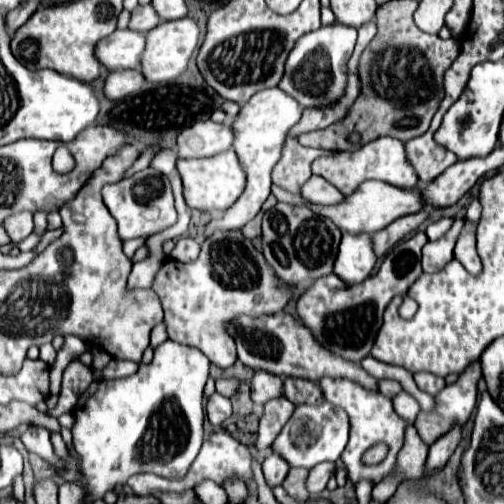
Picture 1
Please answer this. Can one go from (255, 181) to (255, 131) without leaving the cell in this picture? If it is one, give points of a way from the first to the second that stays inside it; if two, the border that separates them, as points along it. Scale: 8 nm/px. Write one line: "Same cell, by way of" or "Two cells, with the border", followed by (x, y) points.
Same cell, by way of (260, 166)

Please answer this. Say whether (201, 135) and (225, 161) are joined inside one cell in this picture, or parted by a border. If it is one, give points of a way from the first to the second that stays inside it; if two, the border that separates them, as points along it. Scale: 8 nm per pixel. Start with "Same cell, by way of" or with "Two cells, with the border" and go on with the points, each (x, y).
Two cells, with the border (179, 156), (180, 158), (204, 158), (207, 156), (215, 156), (216, 154), (220, 154), (220, 152), (225, 152), (226, 150), (233, 149)

